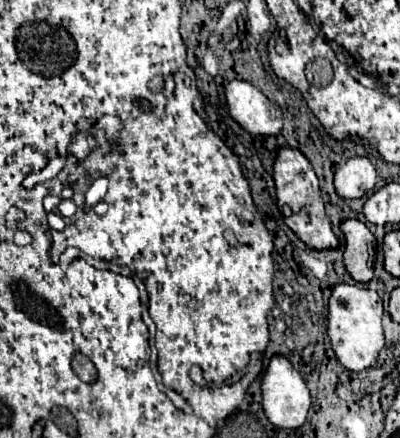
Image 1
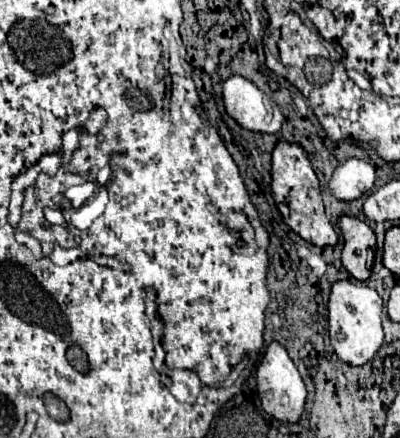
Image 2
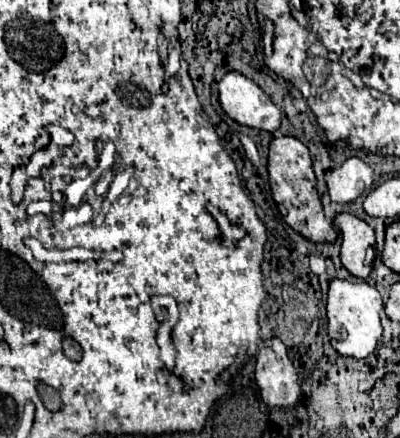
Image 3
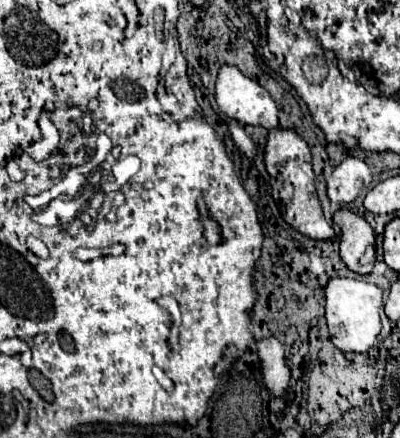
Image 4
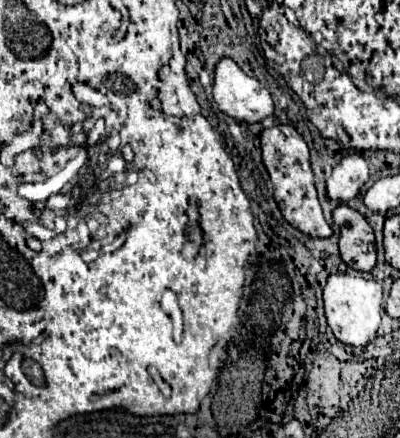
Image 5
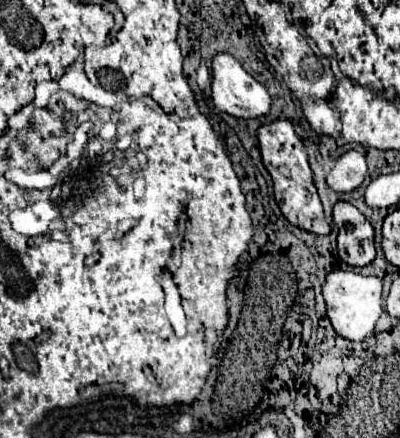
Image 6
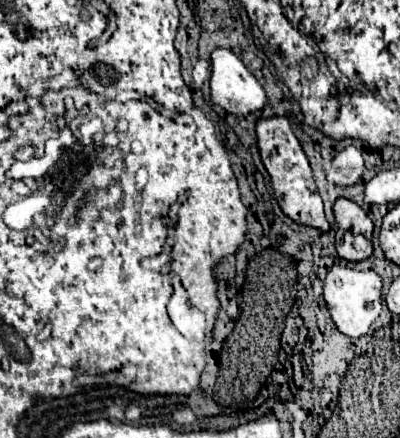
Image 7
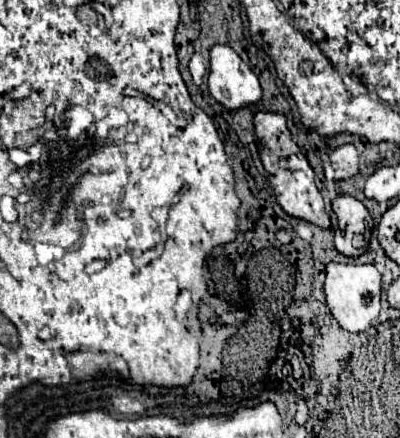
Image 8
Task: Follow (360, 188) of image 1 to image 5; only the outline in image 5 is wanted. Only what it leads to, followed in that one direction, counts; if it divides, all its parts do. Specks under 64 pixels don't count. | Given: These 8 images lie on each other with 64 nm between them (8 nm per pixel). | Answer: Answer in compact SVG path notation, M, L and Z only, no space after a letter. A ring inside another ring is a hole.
M350 154L340 160L328 178L328 196L334 202L352 200L368 182L370 170L360 154Z

